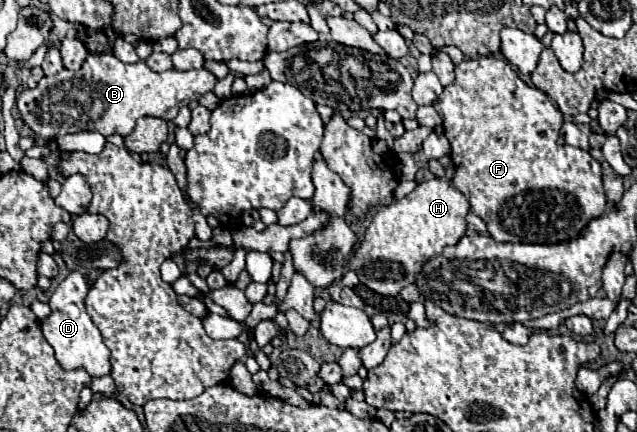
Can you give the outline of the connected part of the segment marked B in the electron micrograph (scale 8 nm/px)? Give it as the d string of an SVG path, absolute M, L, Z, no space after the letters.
M90 53L82 65L82 69L78 71L70 71L70 69L62 69L60 73L52 75L52 77L44 77L34 89L24 89L22 95L18 95L18 109L22 113L24 123L40 137L50 139L52 135L66 135L76 133L76 131L100 131L102 135L112 135L112 133L120 133L120 135L128 135L132 133L136 119L138 117L160 117L164 121L170 121L176 117L178 109L188 105L190 101L196 101L200 95L208 93L214 89L214 85L218 83L218 77L212 75L208 69L192 69L192 71L164 71L164 73L154 73L152 69L148 69L148 65L144 61L138 63L122 63L120 59L116 59L112 53Z

